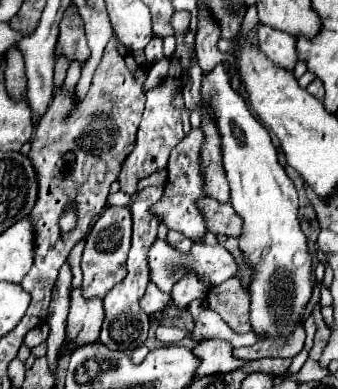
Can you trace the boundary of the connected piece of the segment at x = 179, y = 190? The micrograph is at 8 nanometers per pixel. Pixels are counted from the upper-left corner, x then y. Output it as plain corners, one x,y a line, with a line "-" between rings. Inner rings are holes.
190,130
190,134
172,150
170,160
168,160
168,180
164,186
164,194
160,202
156,202
150,212
158,222
166,224
168,230
178,230
184,232
192,242
202,242
202,234
206,232
206,222
196,210
196,200
202,198
202,174
198,170
198,150
202,146
202,130

